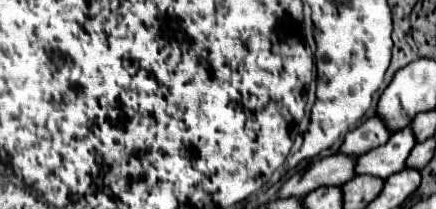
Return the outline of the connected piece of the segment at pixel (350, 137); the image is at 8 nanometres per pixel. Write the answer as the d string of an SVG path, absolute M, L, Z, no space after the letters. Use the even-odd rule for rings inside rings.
M377 116L365 120L361 126L357 126L355 130L347 132L339 154L345 156L361 156L377 146L383 146L387 140L391 138L391 132L385 128L385 122Z

